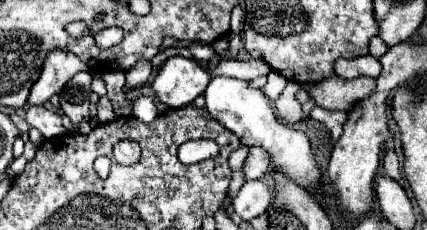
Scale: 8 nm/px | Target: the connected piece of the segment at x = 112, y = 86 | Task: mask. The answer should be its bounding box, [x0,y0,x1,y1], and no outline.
[104,72,132,108]

